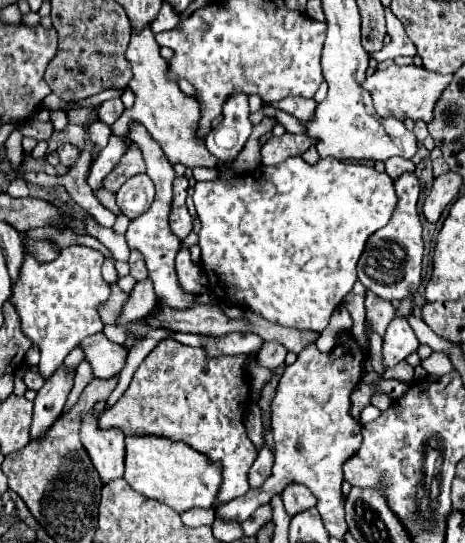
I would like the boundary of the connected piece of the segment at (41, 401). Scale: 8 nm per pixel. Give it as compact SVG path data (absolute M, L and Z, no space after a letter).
M62 365L54 375L50 375L50 379L46 379L44 387L38 391L34 399L34 419L30 429L32 439L42 437L46 429L50 429L54 419L58 419L58 415L62 413L62 407L74 387L74 375L76 369L70 371L66 369L66 365Z

